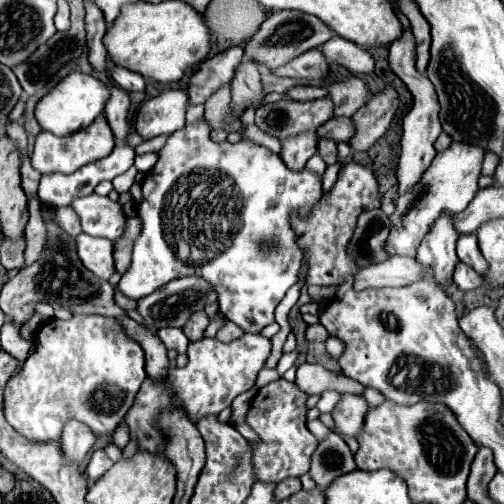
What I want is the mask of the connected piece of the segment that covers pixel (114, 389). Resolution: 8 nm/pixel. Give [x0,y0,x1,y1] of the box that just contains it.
[4,314,146,442]

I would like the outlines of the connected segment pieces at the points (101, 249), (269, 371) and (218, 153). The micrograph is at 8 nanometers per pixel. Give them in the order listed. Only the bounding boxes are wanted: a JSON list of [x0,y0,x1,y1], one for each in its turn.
[[78,234,114,280],[256,368,280,388],[118,120,322,334]]

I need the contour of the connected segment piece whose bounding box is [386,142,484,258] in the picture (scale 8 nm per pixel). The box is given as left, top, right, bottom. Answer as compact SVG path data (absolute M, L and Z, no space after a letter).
M452 142L446 152L438 152L432 160L430 168L424 172L418 184L414 184L408 192L400 194L396 200L396 212L390 216L390 236L386 240L388 256L410 256L416 258L418 246L422 238L432 230L434 222L442 214L458 214L462 212L478 190L478 178L482 168L484 152L482 148L474 148L470 144Z

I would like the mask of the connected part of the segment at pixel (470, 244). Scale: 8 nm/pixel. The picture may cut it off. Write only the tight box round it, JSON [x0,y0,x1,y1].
[458,234,486,274]

